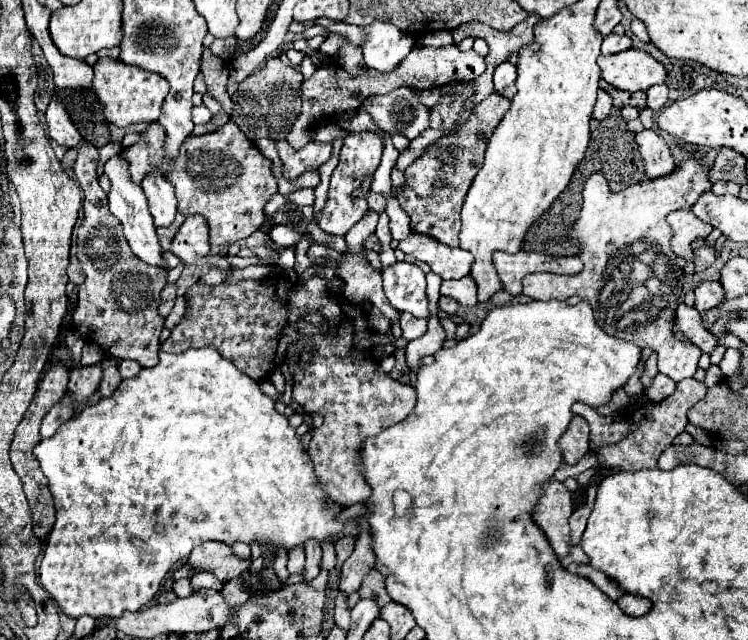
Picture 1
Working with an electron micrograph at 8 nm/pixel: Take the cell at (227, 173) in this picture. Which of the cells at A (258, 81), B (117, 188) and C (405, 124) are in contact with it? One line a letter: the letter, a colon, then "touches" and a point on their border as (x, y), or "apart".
A: touches (242, 132)
B: touches (129, 168)
C: apart

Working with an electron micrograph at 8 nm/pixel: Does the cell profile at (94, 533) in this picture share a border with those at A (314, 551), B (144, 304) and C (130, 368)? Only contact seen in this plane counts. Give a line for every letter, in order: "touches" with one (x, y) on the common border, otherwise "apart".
A: touches (309, 538)
B: touches (157, 360)
C: touches (133, 375)

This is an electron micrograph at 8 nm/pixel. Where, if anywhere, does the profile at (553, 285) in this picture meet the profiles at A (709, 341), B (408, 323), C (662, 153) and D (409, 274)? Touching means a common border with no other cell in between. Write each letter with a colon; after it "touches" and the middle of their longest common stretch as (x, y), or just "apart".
A: touches (696, 345)
B: apart
C: touches (664, 175)
D: apart

